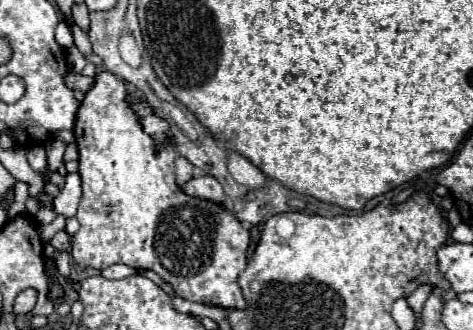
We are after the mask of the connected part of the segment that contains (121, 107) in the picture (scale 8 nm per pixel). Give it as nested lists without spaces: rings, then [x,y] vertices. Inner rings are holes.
[[[95,74],[95,84],[85,94],[75,120],[75,142],[79,148],[79,176],[83,198],[77,210],[81,224],[79,232],[71,238],[71,256],[79,266],[105,270],[113,264],[127,264],[135,270],[153,270],[167,280],[177,296],[223,308],[245,308],[245,298],[237,282],[239,274],[247,268],[249,232],[233,216],[231,210],[187,196],[175,184],[175,148],[163,144],[155,150],[153,138],[143,132],[133,110],[125,104],[125,84],[109,74]]]

